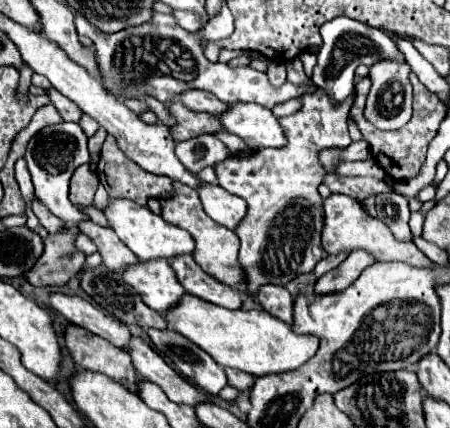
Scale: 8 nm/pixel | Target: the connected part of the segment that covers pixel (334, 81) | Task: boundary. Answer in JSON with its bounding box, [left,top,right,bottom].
[311,16,399,102]

